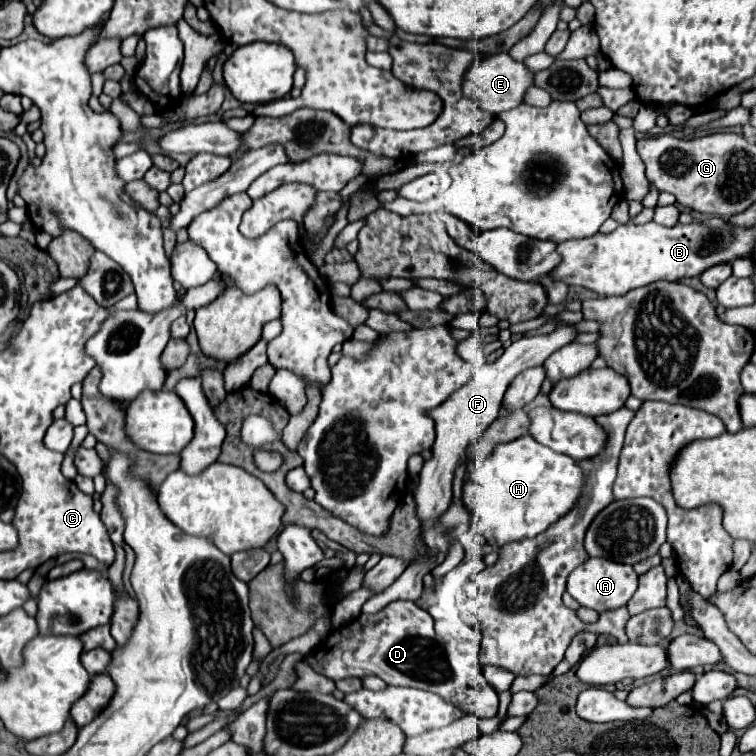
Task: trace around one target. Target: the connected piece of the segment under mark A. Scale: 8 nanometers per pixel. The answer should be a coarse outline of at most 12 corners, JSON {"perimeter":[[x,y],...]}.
{"perimeter":[[588,558],[568,594],[598,614],[626,606],[638,588],[630,564]]}

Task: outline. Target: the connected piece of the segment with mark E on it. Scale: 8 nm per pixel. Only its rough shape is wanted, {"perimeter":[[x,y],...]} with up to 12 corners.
{"perimeter":[[508,54],[478,58],[462,90],[498,116],[534,84]]}

